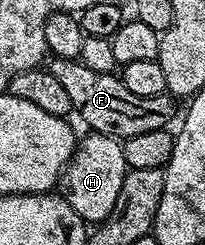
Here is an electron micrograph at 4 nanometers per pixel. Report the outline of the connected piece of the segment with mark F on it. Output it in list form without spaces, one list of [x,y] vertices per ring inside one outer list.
[[[52,57],[46,68],[70,94],[75,116],[80,116],[88,124],[87,128],[91,132],[110,135],[117,139],[142,135],[142,131],[165,128],[169,124],[167,121],[176,113],[177,102],[171,96],[150,95],[150,99],[145,99],[143,95],[134,95],[122,84],[115,72],[90,71],[90,67],[86,67],[78,59],[71,61]]]

